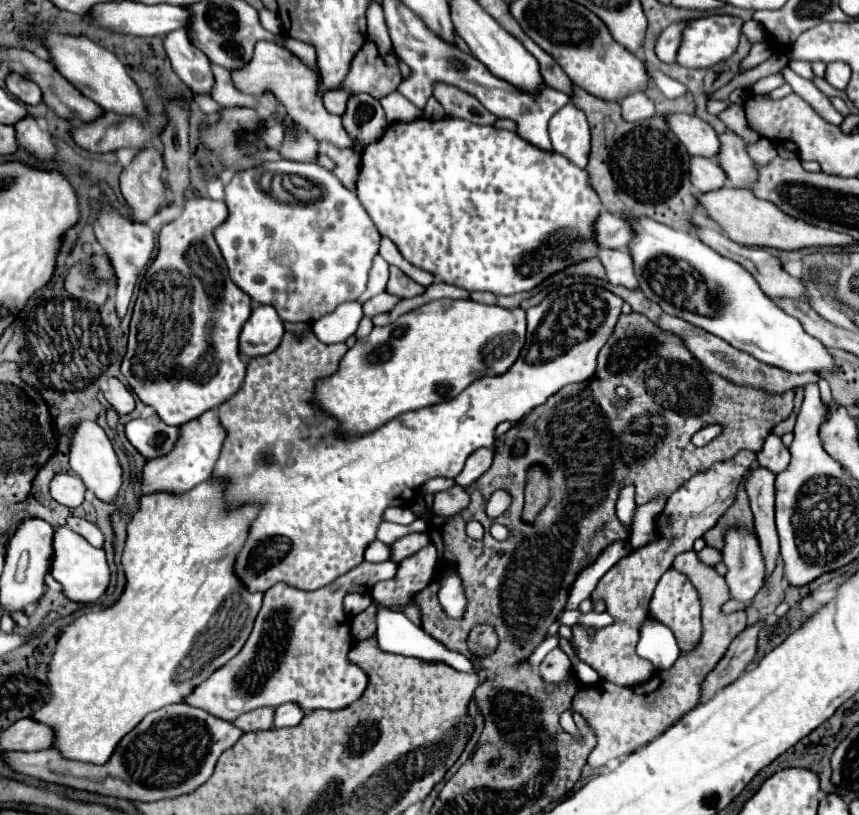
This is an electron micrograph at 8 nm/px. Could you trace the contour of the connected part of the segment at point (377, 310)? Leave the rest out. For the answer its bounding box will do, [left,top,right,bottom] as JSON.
[363,292,399,318]

